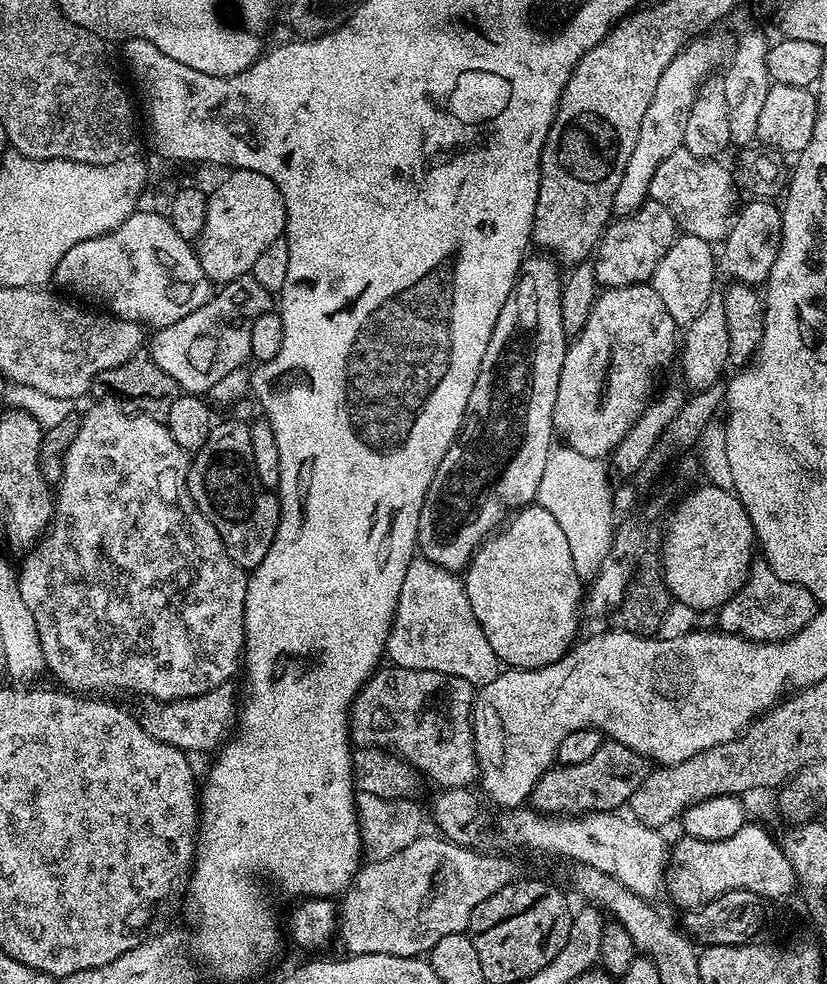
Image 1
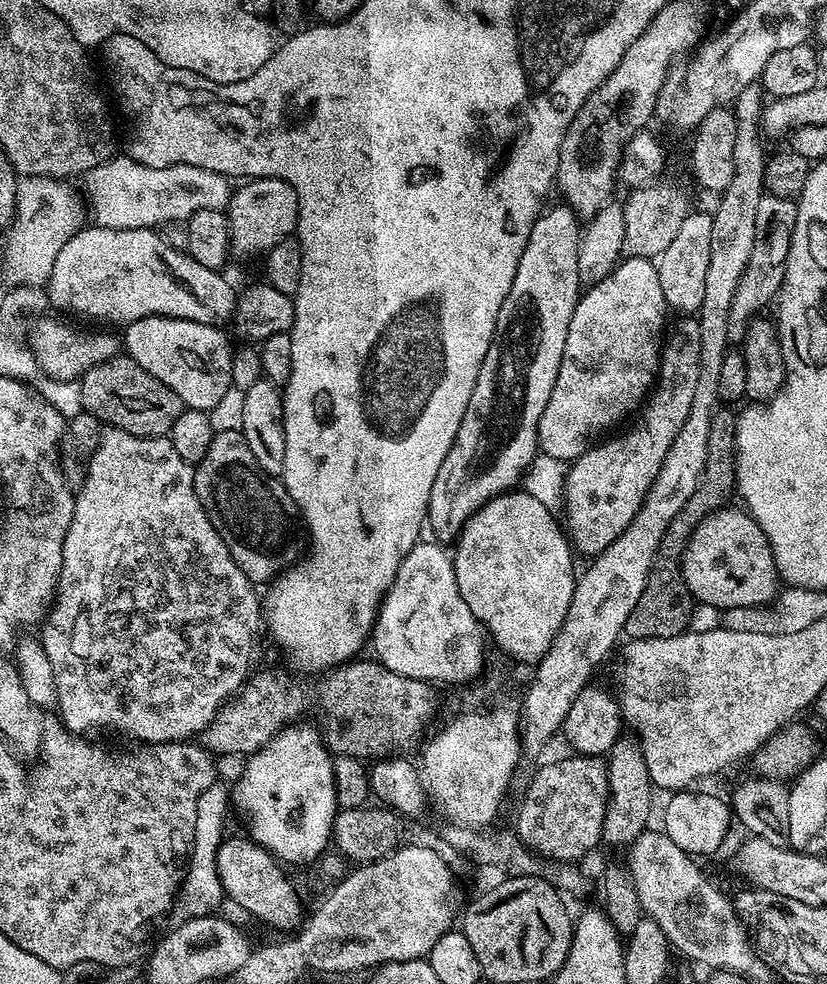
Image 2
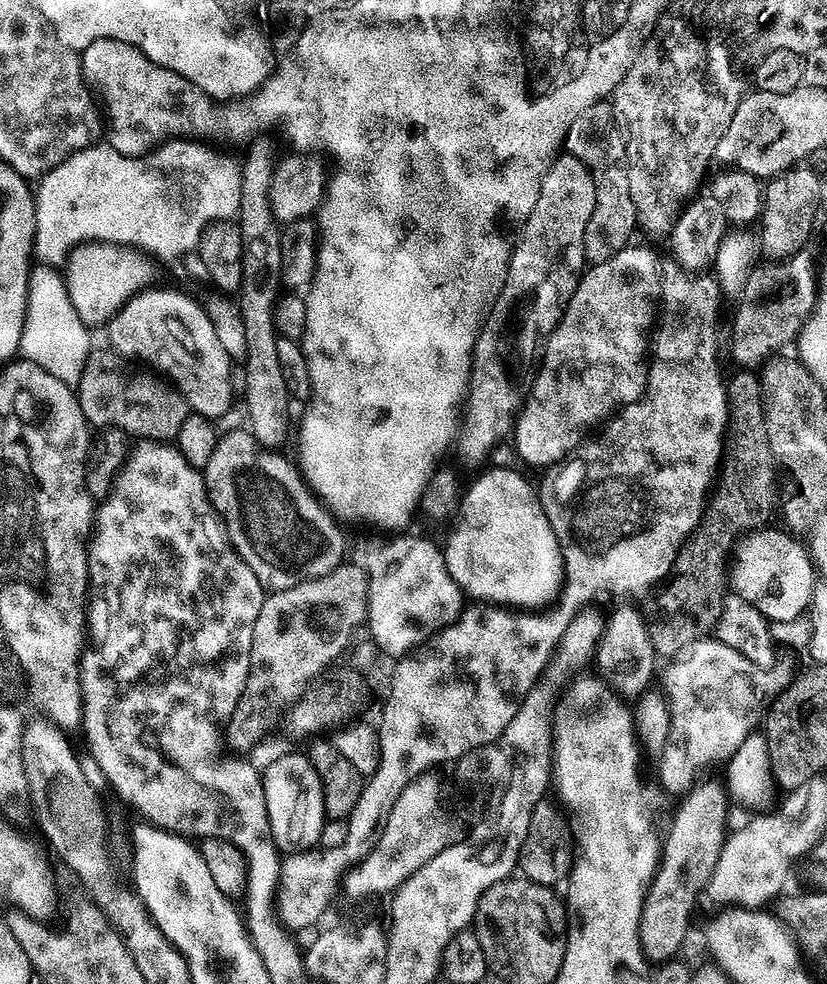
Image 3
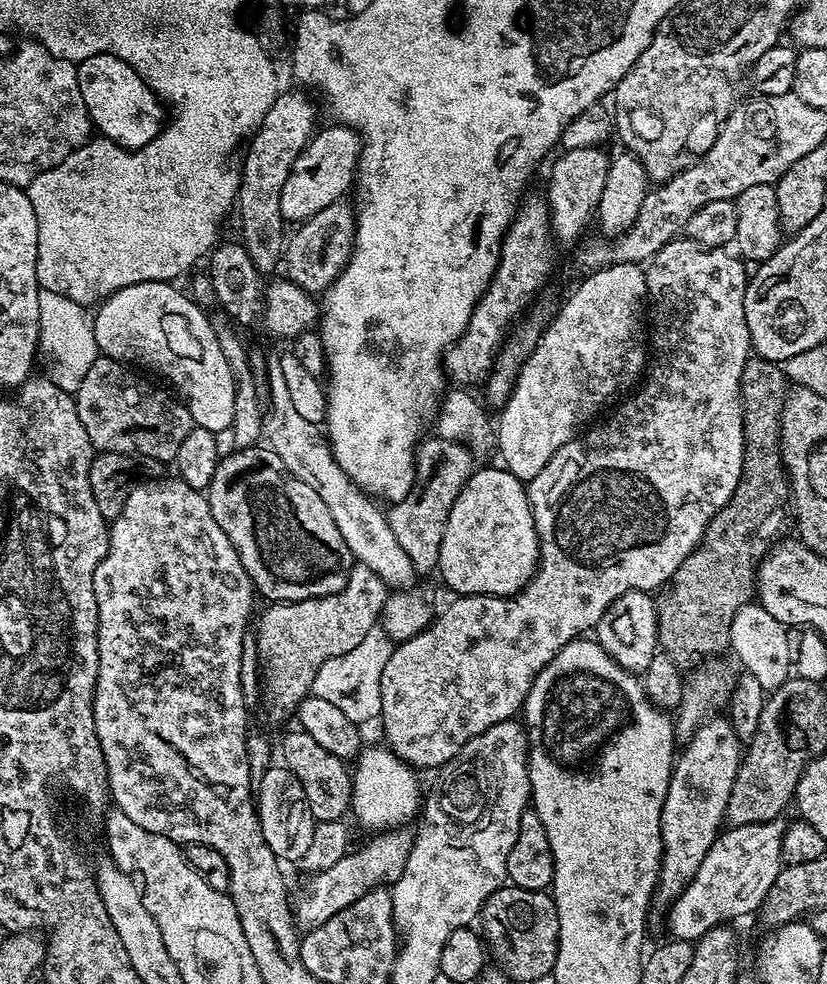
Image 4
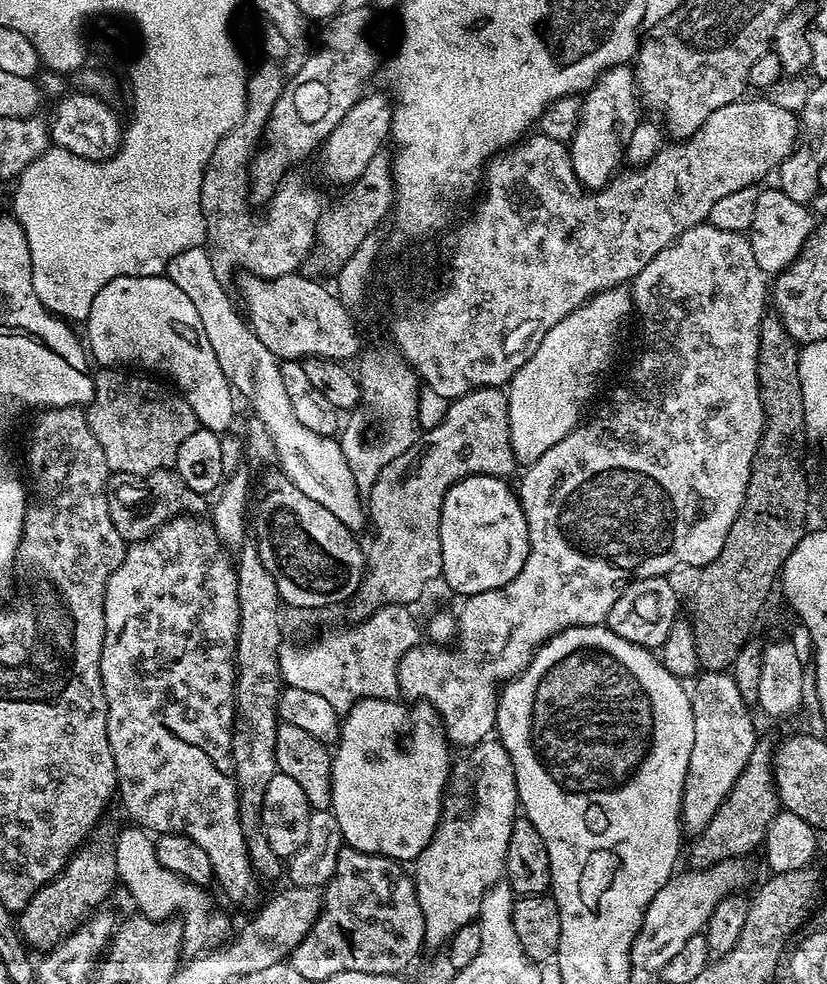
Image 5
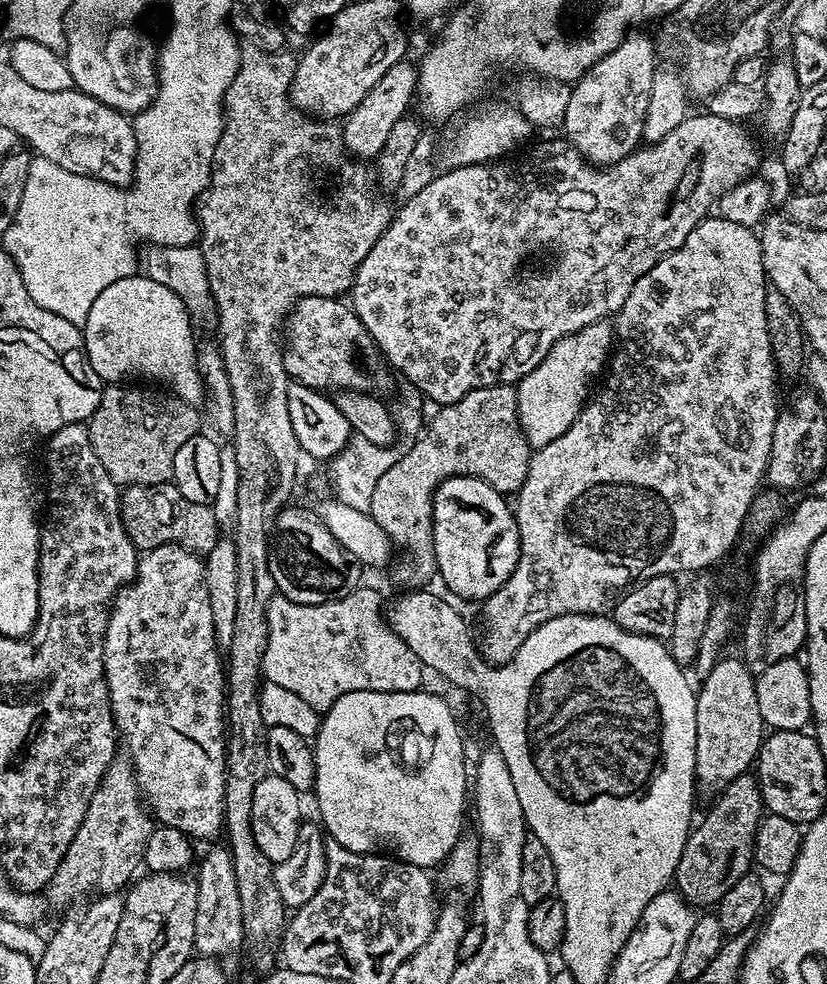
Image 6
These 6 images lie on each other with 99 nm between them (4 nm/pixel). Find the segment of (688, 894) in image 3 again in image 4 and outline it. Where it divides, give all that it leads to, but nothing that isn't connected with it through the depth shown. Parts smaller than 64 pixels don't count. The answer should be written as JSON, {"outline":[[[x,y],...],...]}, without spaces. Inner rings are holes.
{"outline":[[[709,718],[692,733],[683,745],[672,769],[666,802],[662,806],[662,842],[664,853],[660,859],[660,876],[652,894],[651,907],[668,910],[686,890],[698,872],[707,851],[714,846],[716,837],[726,824],[732,787],[740,769],[742,743],[728,718]]]}

